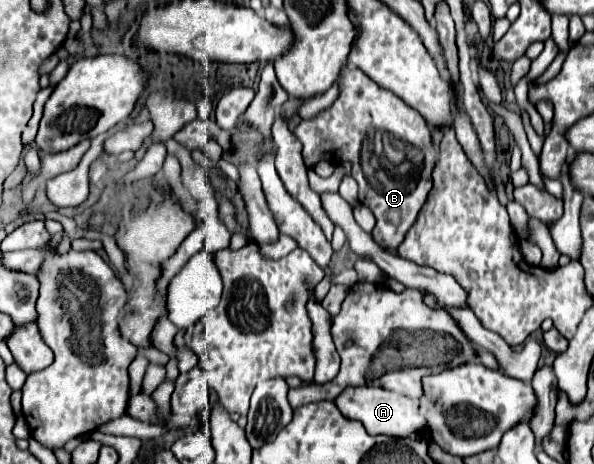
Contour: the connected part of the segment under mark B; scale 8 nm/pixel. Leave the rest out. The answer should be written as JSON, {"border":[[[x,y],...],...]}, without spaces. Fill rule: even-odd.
{"border":[[[344,66],[340,74],[338,100],[328,110],[320,112],[316,118],[302,120],[296,126],[294,134],[304,146],[302,154],[304,154],[306,166],[314,166],[322,158],[332,160],[336,164],[344,160],[352,162],[352,178],[358,182],[358,188],[360,188],[358,200],[364,206],[368,206],[376,216],[372,238],[376,236],[374,240],[378,240],[384,248],[398,248],[398,244],[402,244],[404,240],[404,234],[414,224],[416,214],[424,206],[426,196],[432,188],[432,170],[438,160],[438,146],[432,142],[432,128],[426,126],[426,120],[416,110],[406,106],[396,94],[374,84],[374,80],[370,80],[370,76],[366,76],[358,68]],[[364,158],[372,166],[372,170],[366,172],[366,180],[364,180],[364,168],[362,168]]]}

